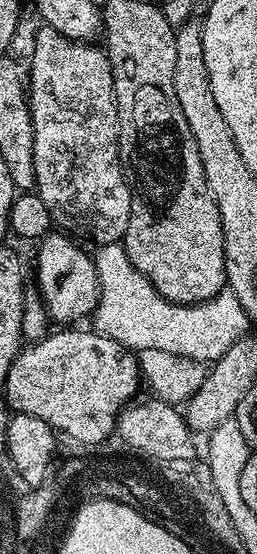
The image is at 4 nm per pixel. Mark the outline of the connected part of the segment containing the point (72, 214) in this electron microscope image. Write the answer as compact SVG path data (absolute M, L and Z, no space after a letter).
M47 25L39 30L30 53L30 73L28 69L36 191L59 230L83 237L78 238L83 242L95 241L98 247L116 244L128 231L132 199L118 154L118 108L110 60L97 44L73 41Z

